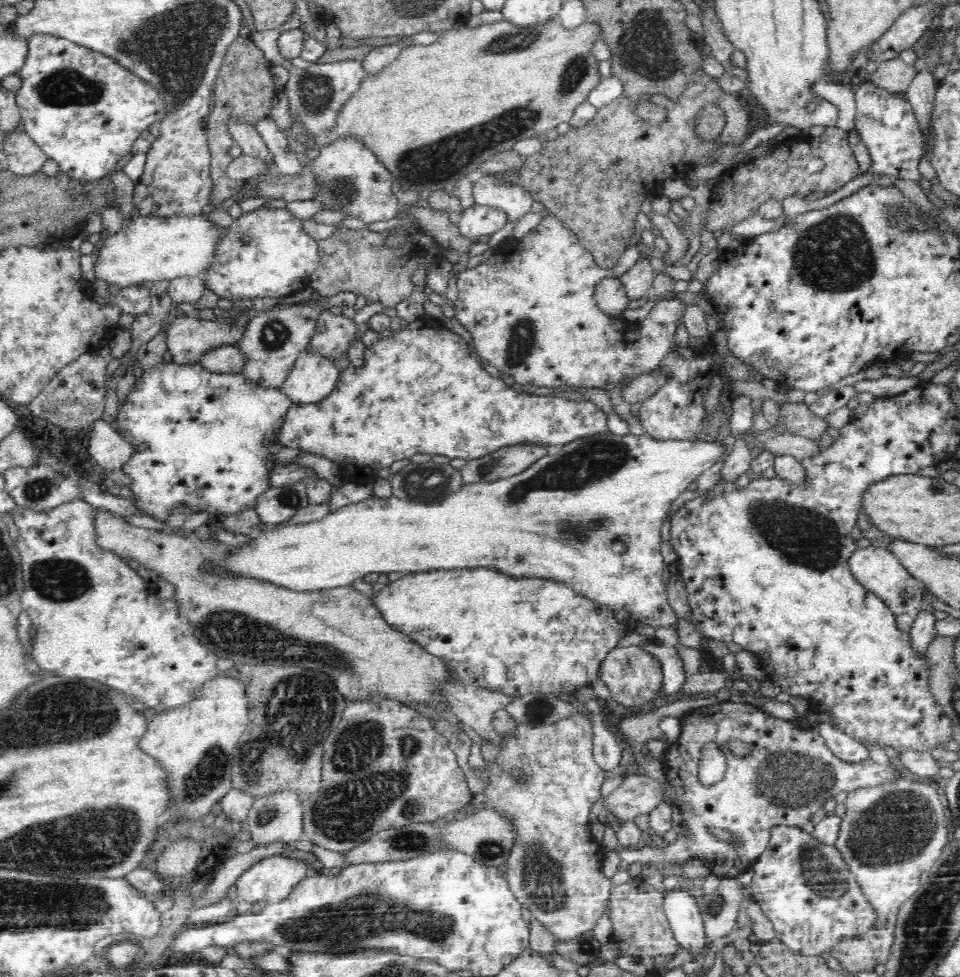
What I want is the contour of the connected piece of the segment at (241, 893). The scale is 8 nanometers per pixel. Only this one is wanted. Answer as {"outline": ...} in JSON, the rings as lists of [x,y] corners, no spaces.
{"outline":[[[282,856],[264,858],[262,862],[244,872],[236,884],[237,901],[263,902],[264,906],[276,904],[286,900],[297,888],[297,885],[307,878],[309,866],[306,862]]]}

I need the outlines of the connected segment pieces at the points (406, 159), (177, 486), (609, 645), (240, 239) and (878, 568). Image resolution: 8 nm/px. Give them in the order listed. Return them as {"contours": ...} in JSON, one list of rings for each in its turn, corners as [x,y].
{"contours":[[[[560,15],[551,16],[548,20],[529,24],[516,25],[506,19],[493,24],[482,24],[475,28],[461,26],[456,29],[448,29],[436,42],[430,45],[410,44],[400,51],[396,60],[378,74],[378,76],[365,76],[358,88],[358,92],[348,100],[348,103],[340,116],[336,129],[331,131],[327,137],[328,142],[340,137],[358,137],[364,141],[366,147],[376,153],[380,162],[396,177],[406,189],[418,191],[429,189],[432,193],[435,190],[446,190],[454,188],[463,176],[478,170],[479,166],[487,161],[495,152],[502,152],[513,148],[517,140],[526,140],[538,136],[544,137],[550,130],[561,123],[568,123],[574,111],[580,104],[587,100],[592,89],[600,82],[600,70],[598,70],[598,59],[592,53],[594,44],[601,39],[602,27],[596,21],[584,19],[579,25],[568,29],[562,25]]],[[[162,361],[144,370],[116,418],[109,422],[134,446],[132,458],[122,466],[123,472],[130,477],[132,496],[129,500],[139,512],[164,523],[178,508],[184,508],[188,516],[196,512],[208,514],[212,525],[217,517],[238,516],[255,509],[258,498],[273,487],[270,475],[283,466],[274,460],[270,448],[278,444],[280,430],[292,406],[292,400],[279,388],[253,384],[244,373],[211,372],[200,363],[184,365],[174,361]]],[[[488,567],[440,569],[428,572],[403,573],[395,577],[396,581],[386,585],[372,598],[374,606],[379,609],[386,622],[394,629],[410,637],[412,641],[420,644],[430,654],[437,656],[444,664],[453,668],[457,672],[458,680],[490,689],[492,692],[506,694],[507,699],[537,693],[574,695],[577,690],[590,685],[593,680],[598,678],[601,662],[613,648],[618,646],[620,638],[626,638],[634,630],[634,624],[619,624],[616,620],[616,611],[609,606],[601,606],[599,602],[582,595],[564,581],[546,579],[546,577],[516,578],[516,576],[508,576],[504,572],[498,572],[498,570]]],[[[262,206],[256,210],[249,211],[244,214],[242,213],[242,215],[236,220],[233,220],[232,224],[228,227],[228,234],[226,234],[226,238],[218,244],[216,258],[214,258],[214,262],[212,262],[212,266],[210,266],[210,270],[208,270],[208,275],[203,277],[208,289],[218,294],[222,298],[223,305],[227,305],[228,303],[241,299],[265,296],[269,296],[270,298],[286,297],[306,288],[309,276],[312,276],[312,273],[317,267],[317,241],[304,231],[303,221],[303,219],[295,217],[288,208],[275,209]]],[[[871,545],[856,549],[849,560],[849,565],[856,581],[876,593],[894,614],[914,615],[919,611],[922,606],[924,584],[913,577],[887,548]]]]}

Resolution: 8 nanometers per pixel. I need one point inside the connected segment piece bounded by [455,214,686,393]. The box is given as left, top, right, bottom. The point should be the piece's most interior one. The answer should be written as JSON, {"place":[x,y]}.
{"place":[530,308]}

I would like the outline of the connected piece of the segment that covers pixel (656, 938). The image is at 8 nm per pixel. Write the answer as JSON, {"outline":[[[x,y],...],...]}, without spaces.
{"outline":[[[641,877],[625,884],[616,884],[609,896],[608,918],[612,921],[610,941],[614,942],[624,955],[649,961],[656,956],[677,954],[681,947],[675,940],[667,916],[663,912],[662,892],[638,892]]]}

